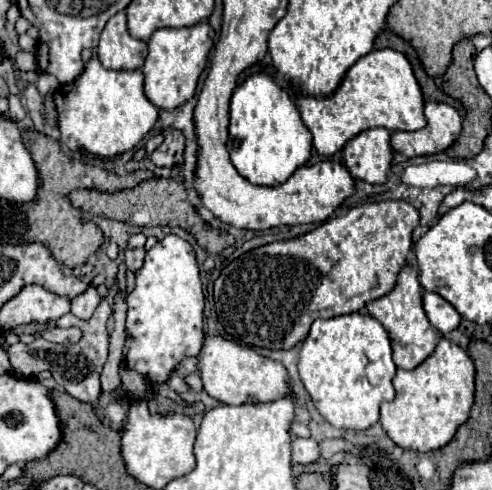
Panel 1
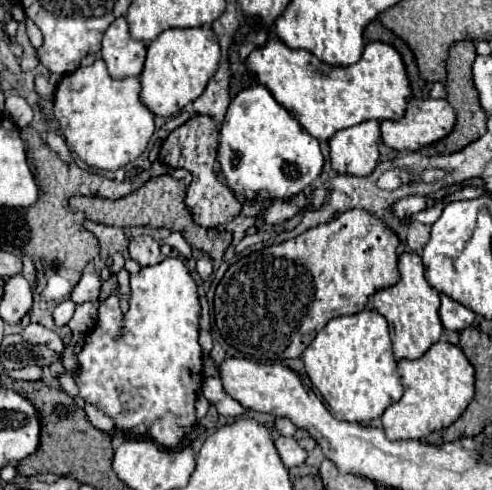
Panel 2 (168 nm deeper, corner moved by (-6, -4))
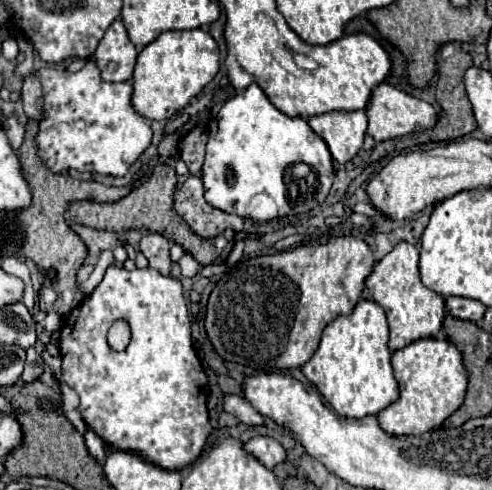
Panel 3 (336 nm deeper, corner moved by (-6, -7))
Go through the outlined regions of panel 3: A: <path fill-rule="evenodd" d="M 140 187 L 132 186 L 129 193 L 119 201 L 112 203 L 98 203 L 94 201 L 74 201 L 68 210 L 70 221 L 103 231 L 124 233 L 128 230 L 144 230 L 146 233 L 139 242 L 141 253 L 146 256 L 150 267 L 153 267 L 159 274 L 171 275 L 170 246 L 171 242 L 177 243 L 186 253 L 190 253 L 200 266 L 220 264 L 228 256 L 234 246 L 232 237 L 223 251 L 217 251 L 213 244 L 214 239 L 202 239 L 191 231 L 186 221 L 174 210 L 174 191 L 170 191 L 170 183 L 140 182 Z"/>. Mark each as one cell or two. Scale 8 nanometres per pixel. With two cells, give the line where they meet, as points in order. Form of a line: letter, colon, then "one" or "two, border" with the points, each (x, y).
A: two, border (146, 232), (158, 232), (170, 242)

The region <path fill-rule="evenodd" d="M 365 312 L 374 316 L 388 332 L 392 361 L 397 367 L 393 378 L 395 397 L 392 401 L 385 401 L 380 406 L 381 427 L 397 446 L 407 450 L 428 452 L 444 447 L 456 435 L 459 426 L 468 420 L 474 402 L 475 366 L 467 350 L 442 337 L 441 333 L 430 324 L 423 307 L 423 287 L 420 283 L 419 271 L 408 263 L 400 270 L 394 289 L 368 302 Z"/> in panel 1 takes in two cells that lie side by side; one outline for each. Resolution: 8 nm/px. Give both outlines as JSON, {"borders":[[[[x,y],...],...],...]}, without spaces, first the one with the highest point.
{"borders":[[[[408,263],[400,270],[394,289],[388,294],[368,302],[365,306],[365,312],[374,316],[388,332],[392,348],[392,361],[397,368],[412,370],[418,364],[424,363],[424,360],[427,360],[428,356],[434,352],[442,337],[441,333],[430,324],[426,317],[419,271],[409,266]]],[[[441,337],[431,356],[424,363],[418,364],[412,370],[397,368],[393,378],[395,397],[392,401],[385,401],[380,406],[379,422],[384,432],[388,434],[397,446],[417,452],[437,450],[448,444],[456,432],[468,420],[475,392],[475,366],[466,349],[455,342]]]]}

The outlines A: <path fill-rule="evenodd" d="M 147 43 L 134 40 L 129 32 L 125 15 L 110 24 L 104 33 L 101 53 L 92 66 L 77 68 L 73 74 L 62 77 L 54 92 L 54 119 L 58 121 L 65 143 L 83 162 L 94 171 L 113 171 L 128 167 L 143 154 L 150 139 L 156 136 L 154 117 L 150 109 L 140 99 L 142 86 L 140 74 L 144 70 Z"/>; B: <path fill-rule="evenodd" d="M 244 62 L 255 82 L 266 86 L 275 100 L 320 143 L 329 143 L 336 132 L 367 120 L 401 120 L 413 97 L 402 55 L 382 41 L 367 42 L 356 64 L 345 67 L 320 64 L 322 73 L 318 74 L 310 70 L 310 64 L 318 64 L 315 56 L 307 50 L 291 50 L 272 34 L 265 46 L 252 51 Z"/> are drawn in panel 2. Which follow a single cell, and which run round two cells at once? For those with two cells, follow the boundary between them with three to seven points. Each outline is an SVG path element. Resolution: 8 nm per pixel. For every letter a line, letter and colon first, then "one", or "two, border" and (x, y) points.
A: two, border (98, 57), (103, 60), (107, 71), (113, 77), (138, 77)
B: one

